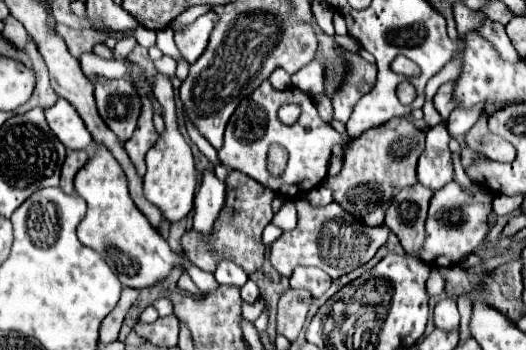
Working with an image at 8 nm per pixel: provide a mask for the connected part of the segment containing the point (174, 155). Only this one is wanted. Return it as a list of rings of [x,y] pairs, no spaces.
[[[163,75],[155,77],[153,95],[163,107],[165,131],[159,135],[157,143],[147,151],[147,157],[145,157],[147,173],[143,177],[143,189],[145,189],[145,197],[163,211],[163,215],[169,223],[173,223],[173,221],[183,219],[193,209],[193,197],[195,197],[195,191],[199,185],[199,171],[195,167],[191,147],[187,145],[187,141],[183,139],[183,135],[179,131],[177,113],[175,113],[175,95],[173,95],[169,77],[163,77]]]

